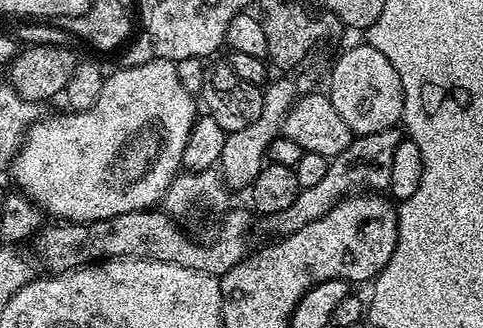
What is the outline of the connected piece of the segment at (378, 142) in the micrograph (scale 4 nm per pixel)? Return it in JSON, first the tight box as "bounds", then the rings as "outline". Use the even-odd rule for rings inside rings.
{"bounds":[258,126,402,237],"outline":[[[399,126],[390,129],[382,129],[382,133],[366,133],[357,135],[349,147],[342,149],[328,164],[323,181],[301,187],[298,197],[294,202],[282,209],[282,213],[263,216],[259,220],[258,227],[269,231],[272,237],[286,236],[290,233],[298,233],[298,229],[310,225],[310,221],[318,221],[318,217],[326,217],[334,205],[338,205],[348,196],[357,193],[384,193],[390,185],[390,173],[394,166],[394,153],[398,150],[402,138]]]}

